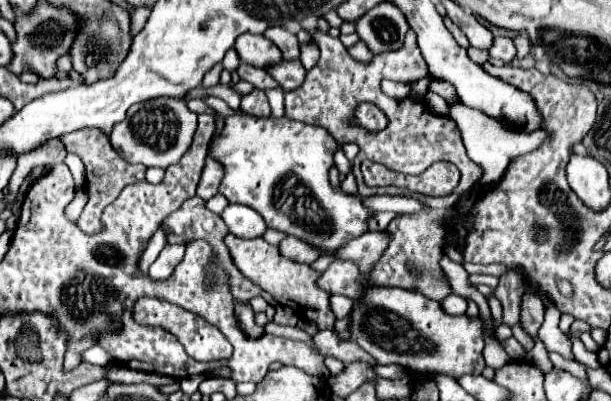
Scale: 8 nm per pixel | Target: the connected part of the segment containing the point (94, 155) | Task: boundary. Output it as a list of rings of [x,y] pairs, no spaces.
[[[78,130],[76,134],[66,134],[59,138],[65,145],[68,152],[74,152],[82,158],[84,166],[86,166],[86,182],[84,182],[84,190],[88,194],[88,204],[78,220],[78,226],[80,230],[84,232],[96,232],[100,230],[100,216],[102,216],[102,210],[114,202],[114,198],[122,192],[124,186],[128,184],[134,184],[134,182],[140,182],[144,180],[144,172],[146,168],[144,166],[134,166],[134,164],[128,164],[120,158],[120,154],[116,154],[116,150],[112,148],[108,136],[102,132],[102,130]]]

